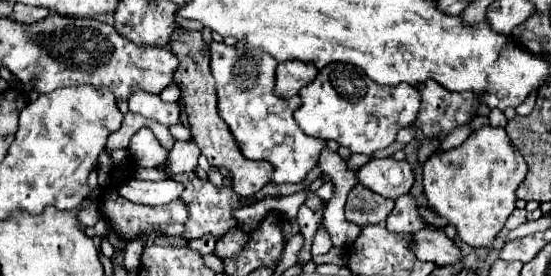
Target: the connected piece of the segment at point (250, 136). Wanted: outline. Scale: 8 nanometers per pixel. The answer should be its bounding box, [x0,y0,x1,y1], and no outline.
[211,41,325,183]

